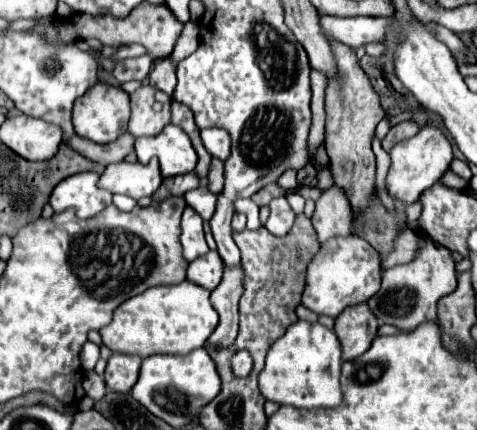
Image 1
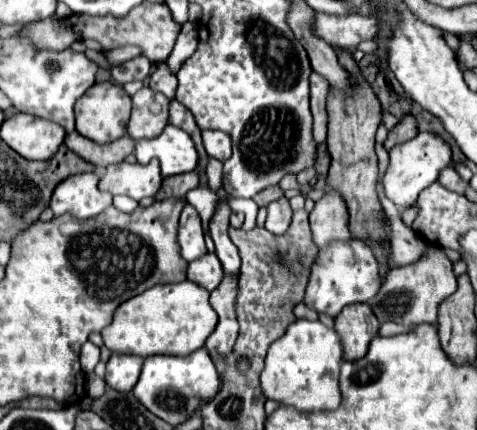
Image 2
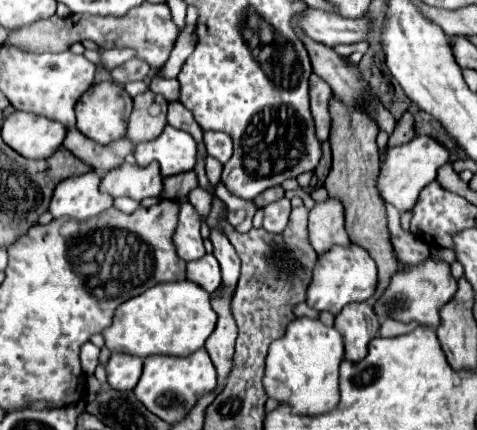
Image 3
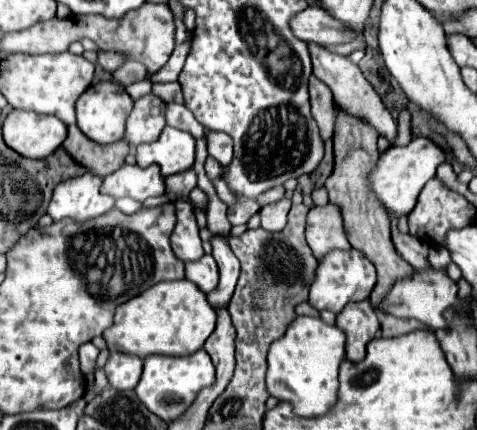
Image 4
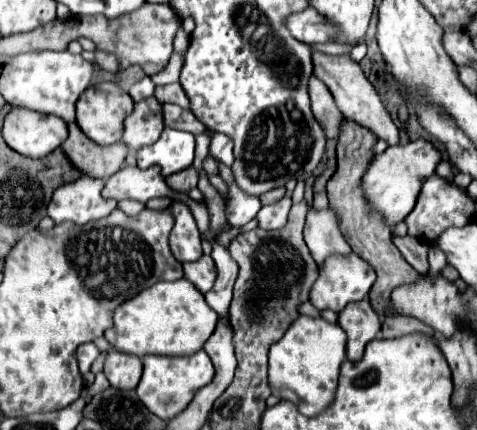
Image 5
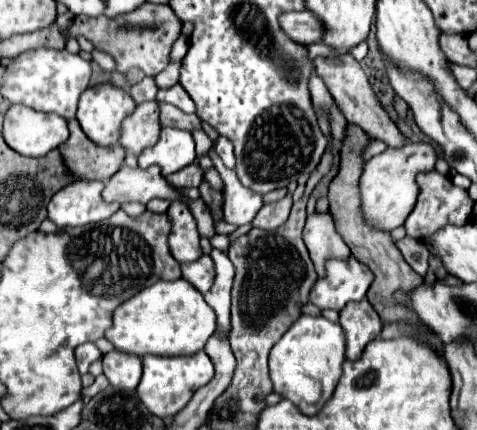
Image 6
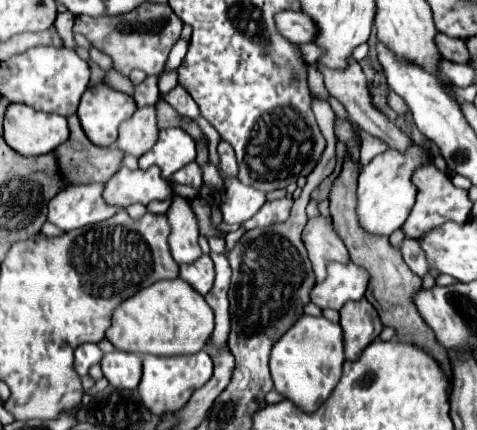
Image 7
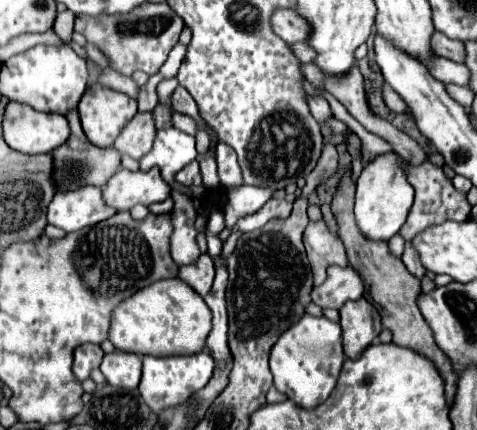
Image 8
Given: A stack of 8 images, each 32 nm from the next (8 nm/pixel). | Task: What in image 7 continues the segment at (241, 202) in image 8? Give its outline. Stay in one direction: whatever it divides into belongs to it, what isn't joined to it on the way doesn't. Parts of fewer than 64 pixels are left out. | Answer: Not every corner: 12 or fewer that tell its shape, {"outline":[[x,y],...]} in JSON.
{"outline":[[238,180],[224,184],[226,224],[252,218],[268,192]]}

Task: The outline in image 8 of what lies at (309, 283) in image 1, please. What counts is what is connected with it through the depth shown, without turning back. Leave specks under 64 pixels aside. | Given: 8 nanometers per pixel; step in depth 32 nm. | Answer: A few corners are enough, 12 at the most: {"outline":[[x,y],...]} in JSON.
{"outline":[[328,268],[328,278],[312,290],[312,302],[340,310],[362,298],[360,274]]}

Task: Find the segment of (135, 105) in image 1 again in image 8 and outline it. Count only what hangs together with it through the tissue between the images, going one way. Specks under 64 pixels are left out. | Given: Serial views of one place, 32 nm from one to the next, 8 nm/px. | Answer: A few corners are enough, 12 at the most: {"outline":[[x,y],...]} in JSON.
{"outline":[[138,112],[114,148],[140,160],[150,152],[156,128],[152,112]]}

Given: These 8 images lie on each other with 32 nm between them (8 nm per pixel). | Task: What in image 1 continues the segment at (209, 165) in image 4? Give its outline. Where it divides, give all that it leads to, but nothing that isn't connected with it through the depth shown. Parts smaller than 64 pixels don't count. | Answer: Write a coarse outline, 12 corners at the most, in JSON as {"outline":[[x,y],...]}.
{"outline":[[213,158],[208,188],[218,194],[224,186],[224,162]]}

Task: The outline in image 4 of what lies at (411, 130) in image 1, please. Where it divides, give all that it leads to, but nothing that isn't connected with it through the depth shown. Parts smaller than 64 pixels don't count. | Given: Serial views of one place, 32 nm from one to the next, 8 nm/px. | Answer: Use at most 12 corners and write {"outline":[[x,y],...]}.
{"outline":[[400,110],[396,144],[412,140],[410,134],[410,112]]}

